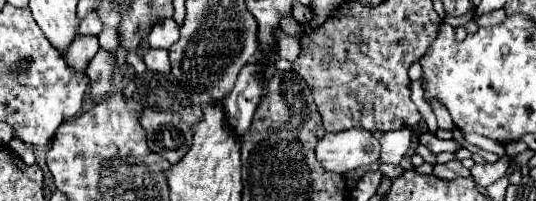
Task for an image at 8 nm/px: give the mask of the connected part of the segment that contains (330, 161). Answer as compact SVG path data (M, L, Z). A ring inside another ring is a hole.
M362 128L324 134L316 146L316 158L326 170L346 174L378 162L380 142Z

